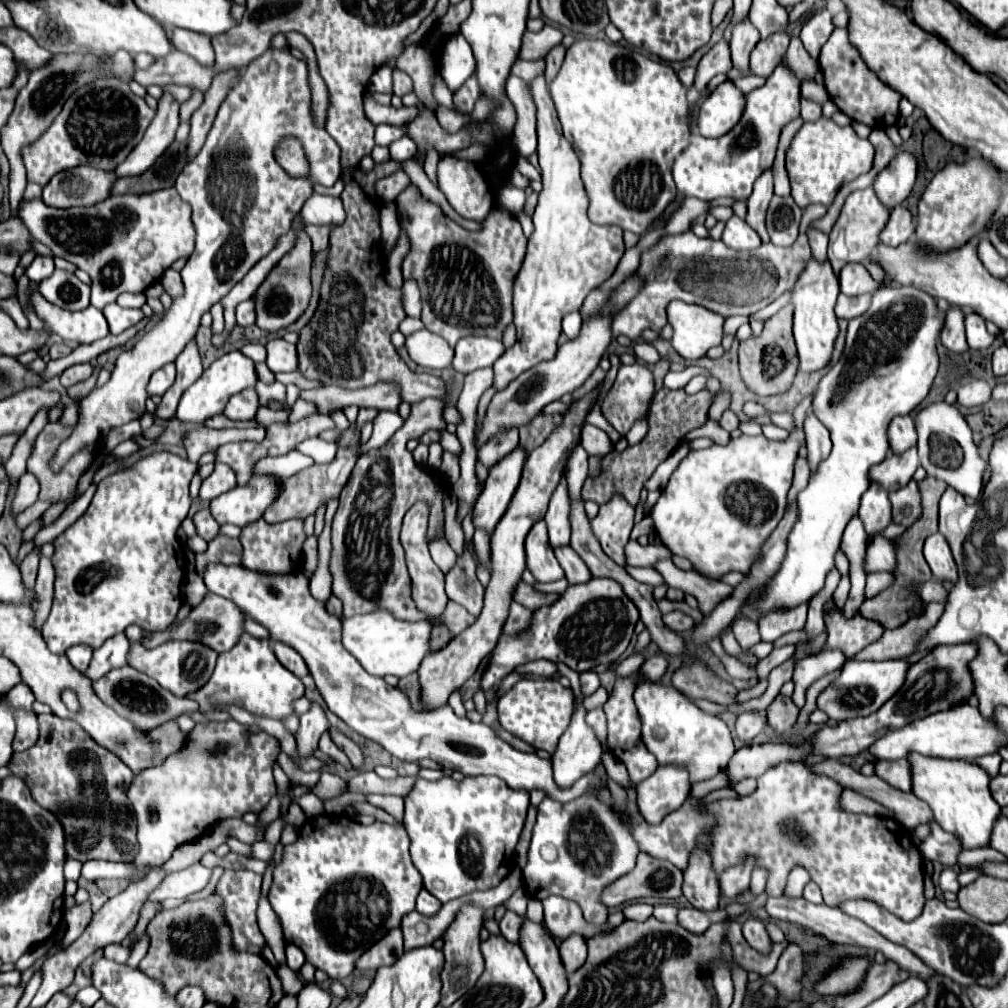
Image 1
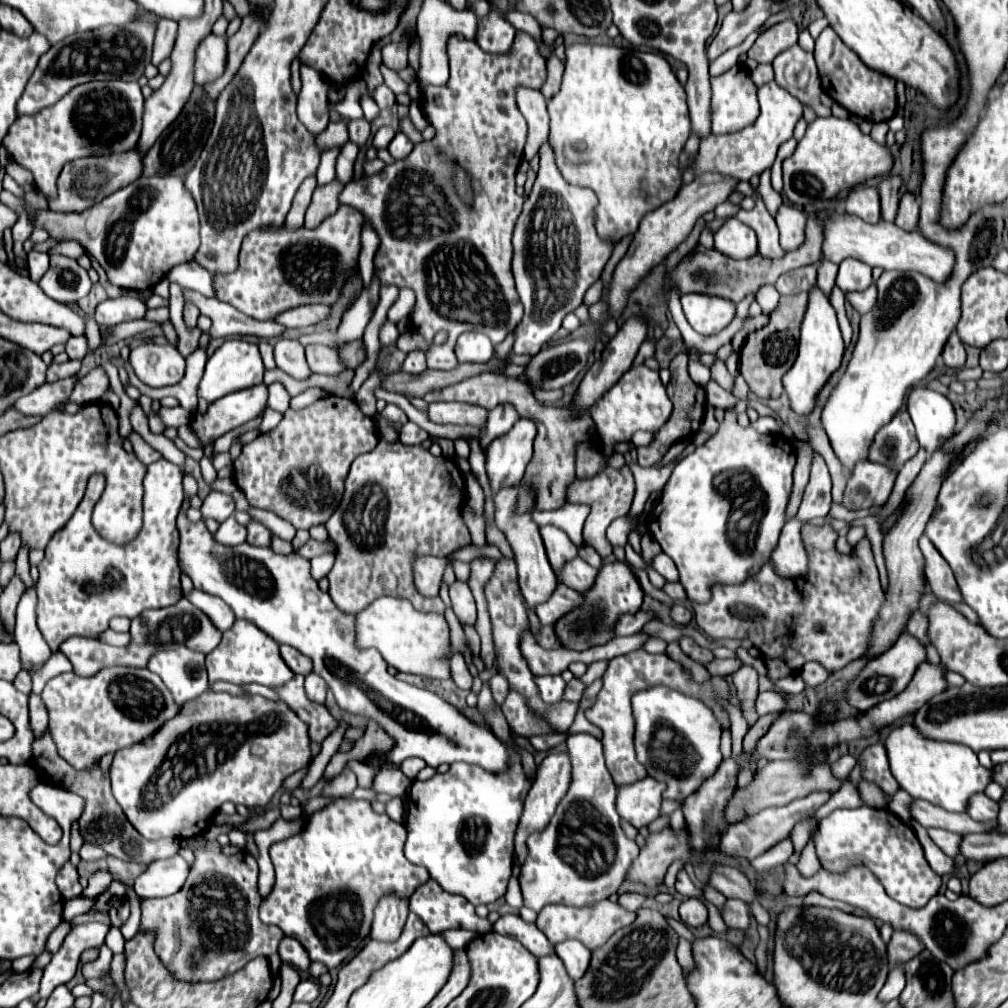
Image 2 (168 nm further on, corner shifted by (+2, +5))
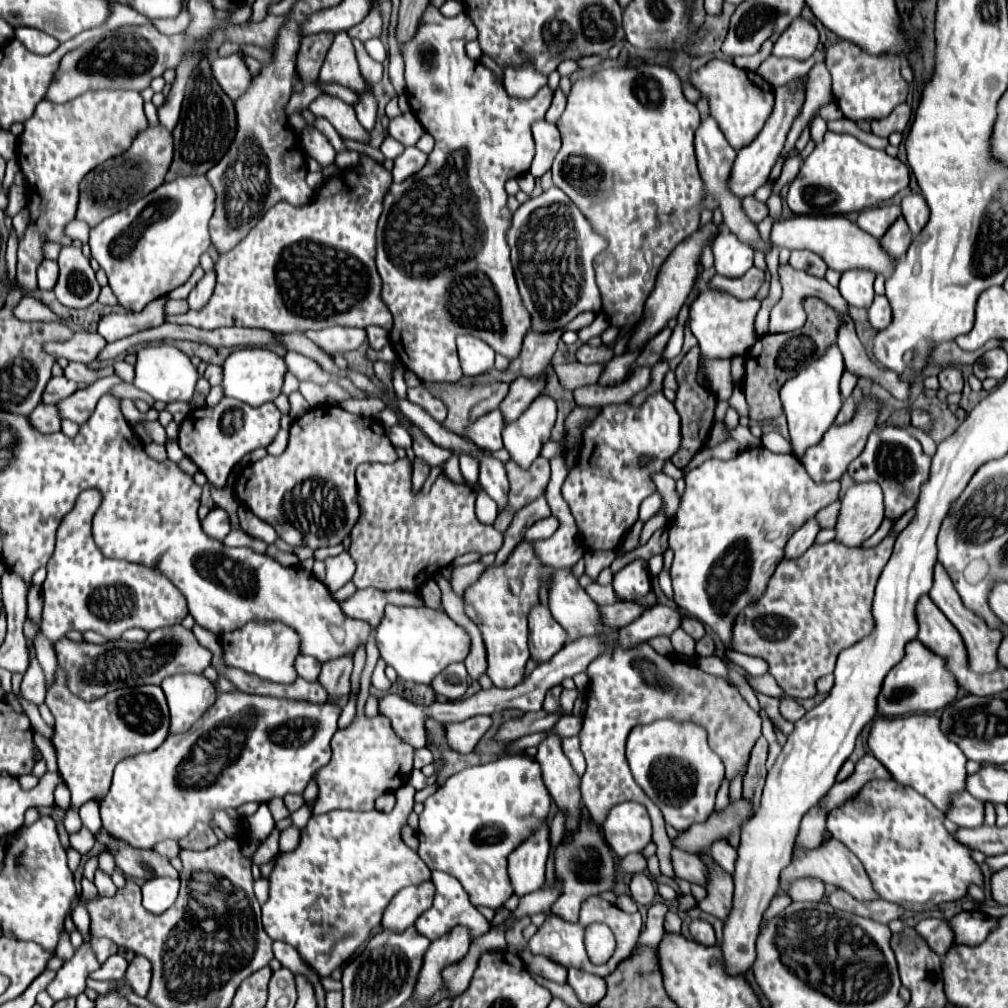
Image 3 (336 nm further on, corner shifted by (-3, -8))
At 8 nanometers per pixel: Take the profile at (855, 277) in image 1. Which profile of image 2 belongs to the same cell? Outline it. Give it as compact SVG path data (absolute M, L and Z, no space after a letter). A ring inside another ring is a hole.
M845 259L839 265L837 285L841 287L843 293L865 291L869 285L873 285L871 267L865 265L865 263L861 263L861 261L857 261L857 259Z

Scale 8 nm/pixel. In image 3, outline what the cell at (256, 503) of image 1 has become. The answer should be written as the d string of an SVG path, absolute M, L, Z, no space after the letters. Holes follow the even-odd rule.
M222 508L210 510L210 514L204 518L202 530L204 530L210 538L224 540L226 534L230 532L230 518L228 518L228 514L226 514Z

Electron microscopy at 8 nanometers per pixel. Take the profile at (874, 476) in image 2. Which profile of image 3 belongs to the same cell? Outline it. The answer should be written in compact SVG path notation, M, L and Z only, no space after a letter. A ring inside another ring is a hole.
M876 482L854 484L842 498L834 542L862 546L884 520L882 488Z

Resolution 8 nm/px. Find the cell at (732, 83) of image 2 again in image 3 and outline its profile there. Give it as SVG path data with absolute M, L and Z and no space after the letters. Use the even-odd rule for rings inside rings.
M714 58L690 74L688 86L700 90L708 98L710 116L718 122L722 134L734 150L748 146L762 130L774 106L774 88L756 72L736 68L732 62Z

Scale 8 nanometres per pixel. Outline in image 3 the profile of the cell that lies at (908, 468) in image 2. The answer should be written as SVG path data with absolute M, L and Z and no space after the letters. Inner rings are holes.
M910 426L910 430L912 430L913 436L918 441L920 441L924 452L926 454L930 454L930 456L932 456L932 454L934 454L934 452L936 452L936 449L937 449L937 445L934 444L934 440L932 440L930 438L930 436L926 435L922 431L920 431L916 428L912 428L912 426Z

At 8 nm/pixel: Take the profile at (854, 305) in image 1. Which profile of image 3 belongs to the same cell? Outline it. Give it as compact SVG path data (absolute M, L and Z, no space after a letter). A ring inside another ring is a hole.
M886 296L874 298L874 302L868 310L868 318L876 330L884 330L892 322L892 308L890 308L890 302Z

